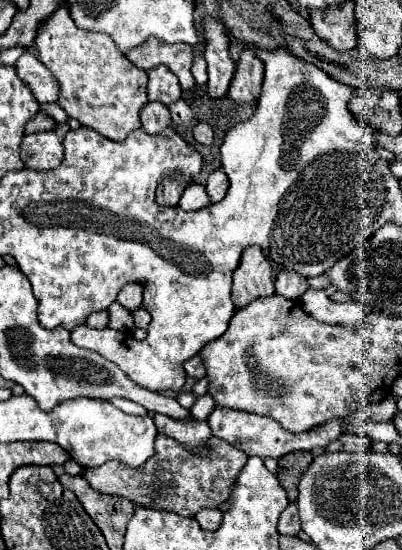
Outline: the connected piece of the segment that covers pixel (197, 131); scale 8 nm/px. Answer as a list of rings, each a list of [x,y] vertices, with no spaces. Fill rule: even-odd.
[[[200,121],[200,123],[194,127],[194,139],[196,139],[198,143],[204,143],[204,145],[212,143],[212,139],[214,139],[212,127],[210,127],[206,121]]]

